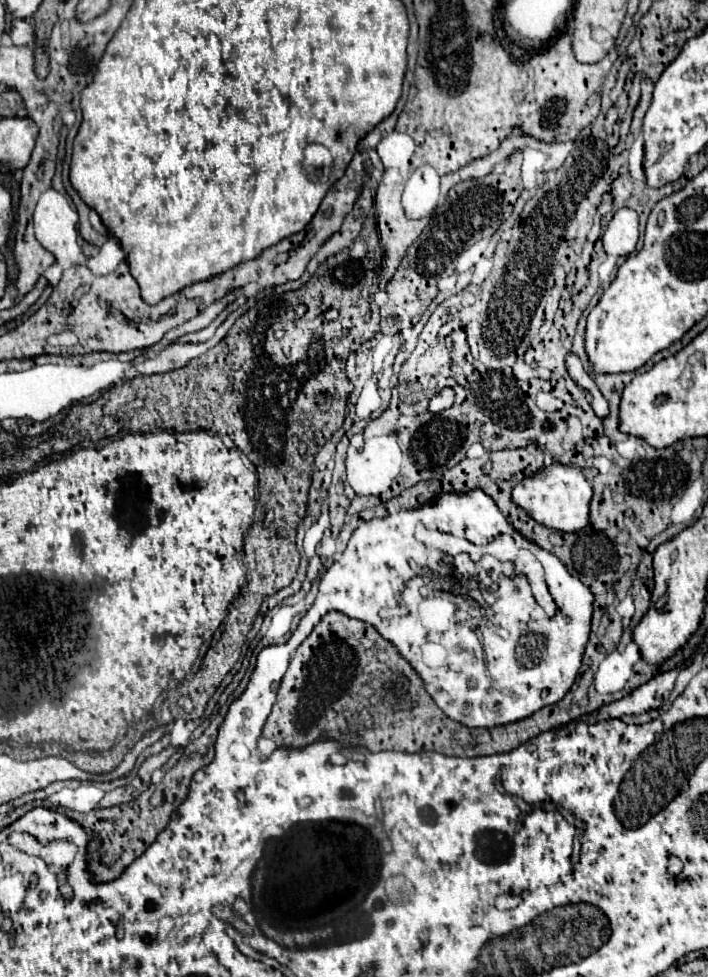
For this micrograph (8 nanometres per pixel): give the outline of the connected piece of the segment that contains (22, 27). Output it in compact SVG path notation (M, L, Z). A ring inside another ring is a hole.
M15 19L11 25L11 39L15 45L25 45L33 47L33 25L23 19Z

